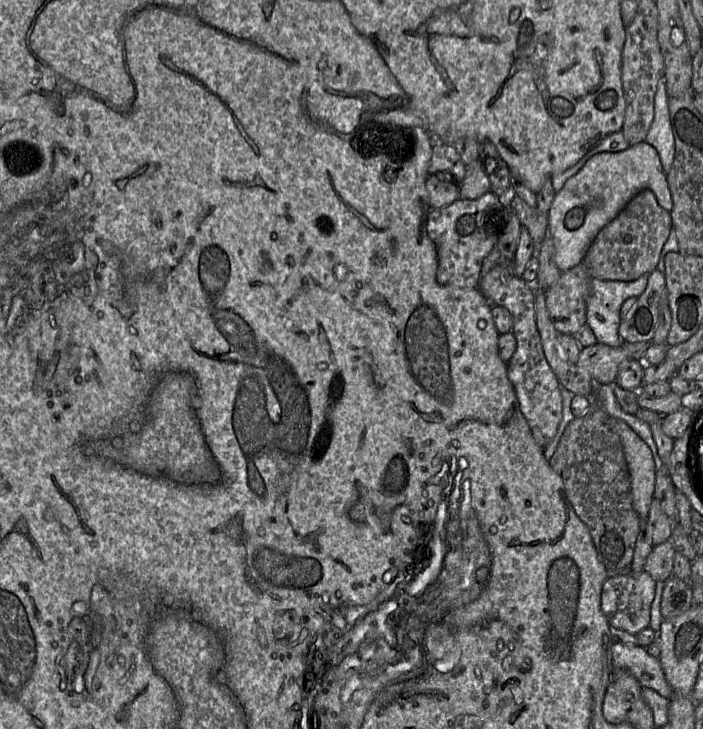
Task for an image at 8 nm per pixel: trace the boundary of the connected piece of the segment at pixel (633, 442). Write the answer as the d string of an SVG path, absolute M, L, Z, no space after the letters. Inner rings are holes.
M611 419L610 429L612 429L620 437L623 446L624 457L630 474L632 506L633 509L638 514L639 518L641 519L641 531L642 531L642 524L645 523L647 520L651 502L654 496L656 469L653 460L653 455L649 446L624 421L620 419Z

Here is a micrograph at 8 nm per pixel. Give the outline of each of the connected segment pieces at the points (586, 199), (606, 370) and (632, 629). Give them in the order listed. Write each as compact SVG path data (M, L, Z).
M646 141L620 152L601 152L591 157L555 194L548 213L555 262L560 272L580 264L598 233L640 191L651 190L661 207L671 212L673 199L658 151Z
M596 343L595 345L582 348L576 365L580 369L585 370L596 385L606 385L615 383L621 364L627 359L630 358L622 344L618 347L611 347L602 343Z
M646 571L609 576L602 587L601 610L610 625L636 635L649 626L656 581Z

